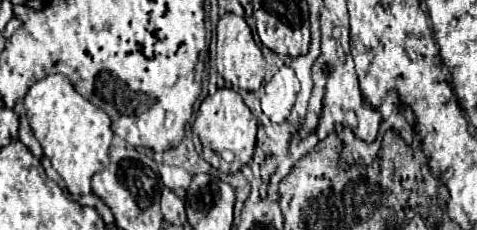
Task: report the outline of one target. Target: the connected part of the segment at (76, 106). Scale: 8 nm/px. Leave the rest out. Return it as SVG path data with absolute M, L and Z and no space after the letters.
M49 75L37 81L25 97L25 115L41 143L43 153L51 159L53 169L63 177L73 195L91 193L91 177L109 165L111 119L83 95L79 95L65 75Z

